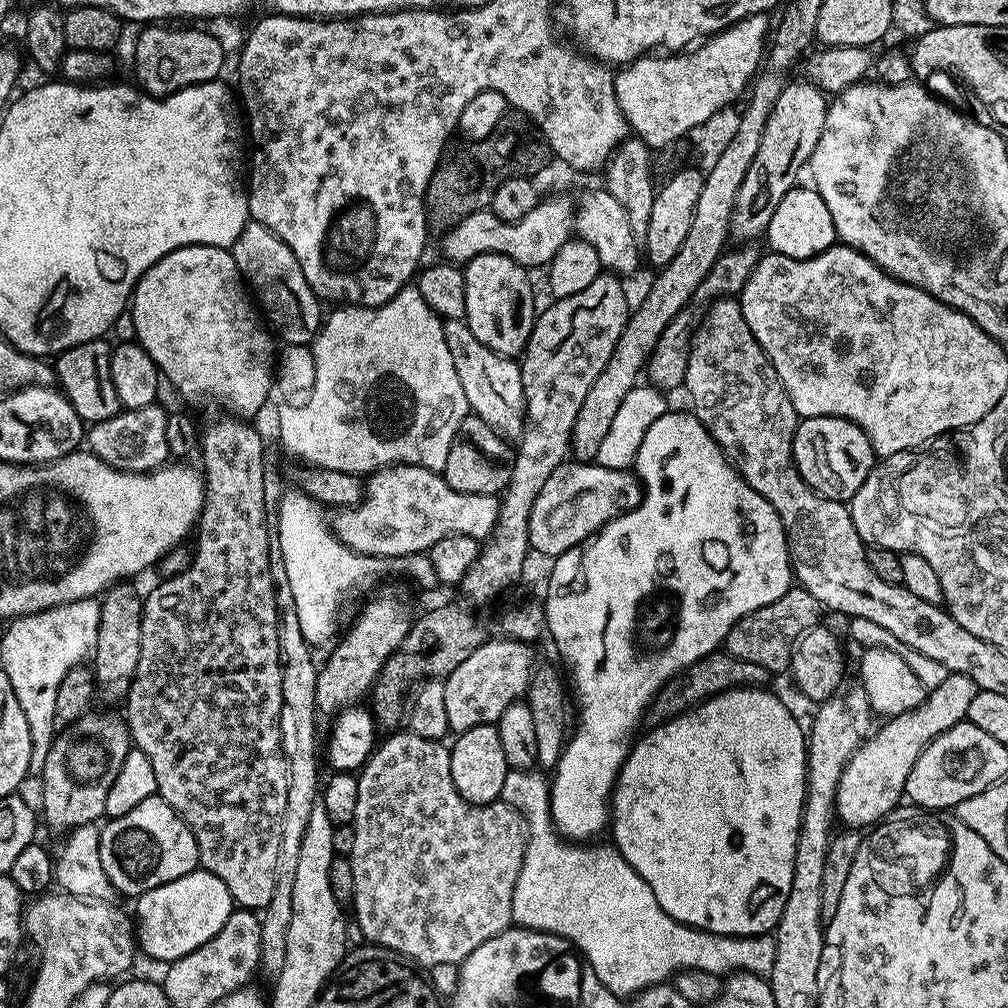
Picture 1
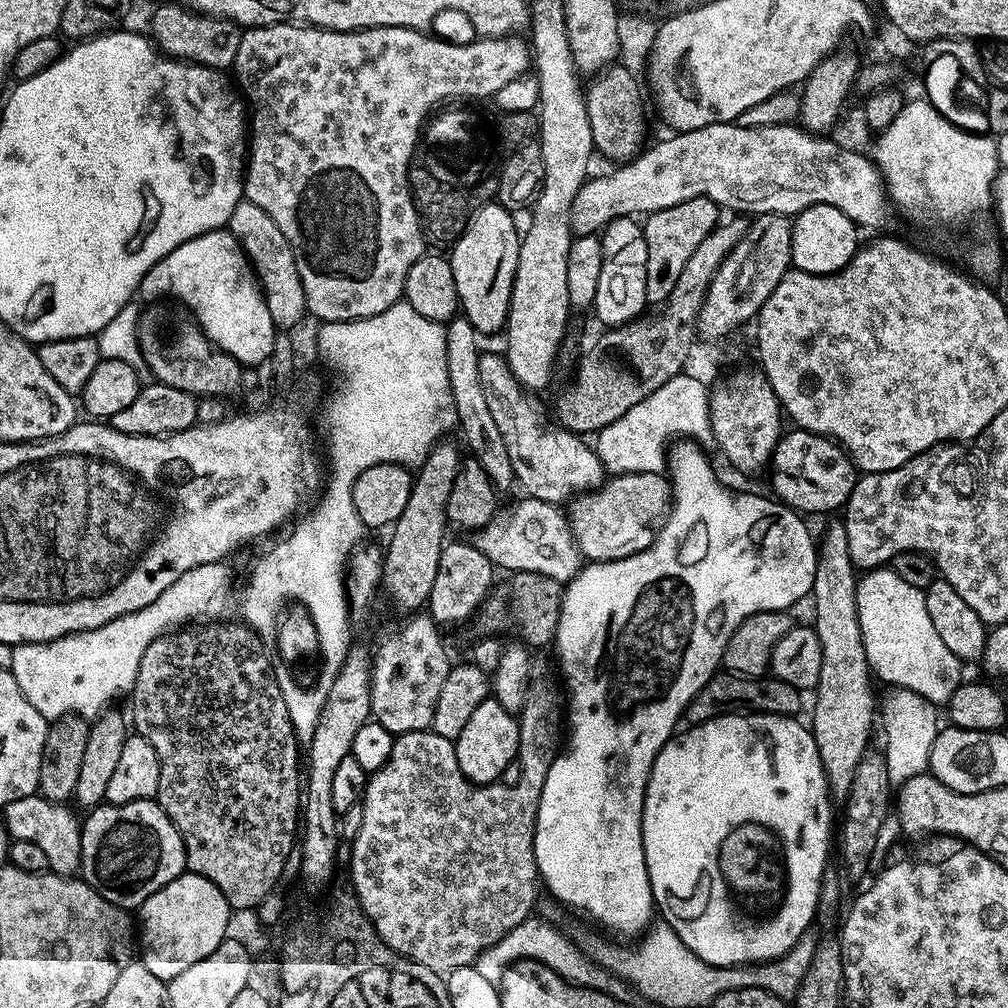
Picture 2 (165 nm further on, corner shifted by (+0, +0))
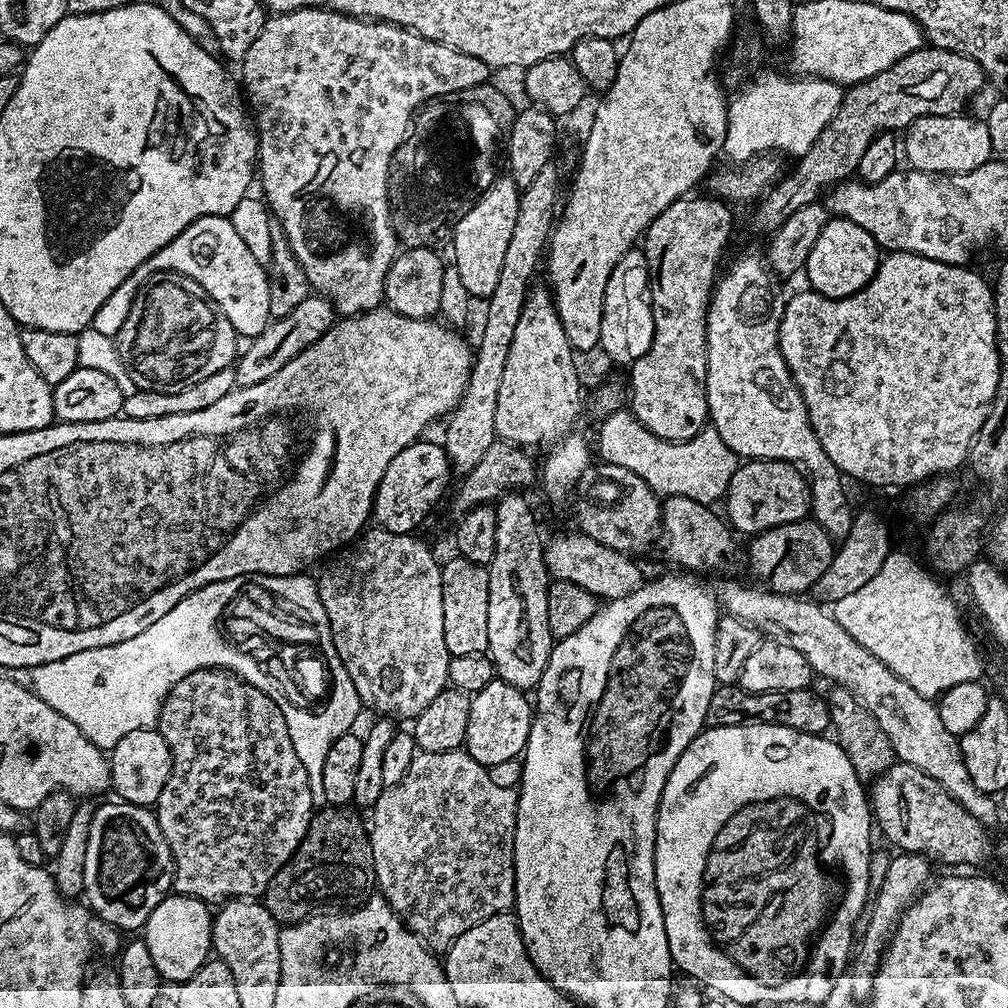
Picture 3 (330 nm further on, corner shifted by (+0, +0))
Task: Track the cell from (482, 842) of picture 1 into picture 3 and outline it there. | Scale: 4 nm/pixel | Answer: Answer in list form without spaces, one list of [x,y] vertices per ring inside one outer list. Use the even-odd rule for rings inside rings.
[[[455,748],[445,752],[417,751],[416,757],[410,762],[410,770],[406,770],[402,782],[387,785],[378,798],[378,802],[370,810],[370,850],[374,858],[374,884],[377,884],[379,895],[391,906],[393,912],[403,920],[405,926],[419,939],[423,940],[433,953],[440,954],[453,944],[470,926],[478,926],[486,918],[499,912],[509,911],[516,903],[516,875],[514,874],[514,830],[516,829],[516,815],[518,814],[519,791],[516,788],[498,786],[494,778],[490,778],[488,769],[483,764],[474,762],[467,750]]]

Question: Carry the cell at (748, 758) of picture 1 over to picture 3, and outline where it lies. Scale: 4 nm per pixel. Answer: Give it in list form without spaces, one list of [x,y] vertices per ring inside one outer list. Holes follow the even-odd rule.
[[[753,722],[750,724],[720,724],[717,728],[705,727],[682,750],[678,762],[674,762],[674,770],[670,770],[670,778],[666,778],[666,786],[662,790],[662,798],[658,806],[656,815],[656,889],[658,898],[662,906],[664,915],[664,925],[666,926],[666,938],[670,946],[672,963],[677,969],[680,968],[688,976],[693,976],[697,985],[705,989],[713,988],[717,997],[723,998],[733,1005],[736,1004],[824,1004],[832,996],[832,991],[836,988],[836,979],[840,975],[845,975],[846,969],[850,964],[850,957],[854,952],[854,936],[852,940],[852,931],[856,928],[856,922],[861,921],[865,913],[866,905],[870,900],[870,893],[867,886],[867,870],[870,865],[870,858],[874,841],[872,841],[872,828],[874,832],[874,812],[870,807],[870,796],[864,793],[865,785],[862,783],[859,774],[850,766],[850,758],[842,750],[842,746],[837,744],[835,739],[829,738],[824,734],[815,732],[799,732],[786,726],[774,726],[773,724],[761,724]]]

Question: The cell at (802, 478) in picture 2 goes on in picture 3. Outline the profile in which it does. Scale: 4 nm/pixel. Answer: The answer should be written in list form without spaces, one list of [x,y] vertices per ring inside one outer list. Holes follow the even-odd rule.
[[[749,460],[741,463],[734,478],[730,478],[727,500],[727,523],[737,533],[745,532],[745,537],[751,538],[771,528],[805,519],[812,507],[812,490],[807,476],[797,465],[781,460]]]

